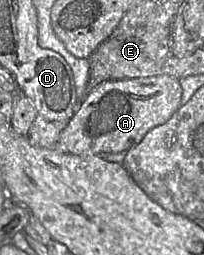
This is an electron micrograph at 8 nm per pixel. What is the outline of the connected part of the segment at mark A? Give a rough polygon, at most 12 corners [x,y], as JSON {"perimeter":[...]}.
{"perimeter":[[168,75],[102,82],[54,147],[128,151],[182,105]]}

